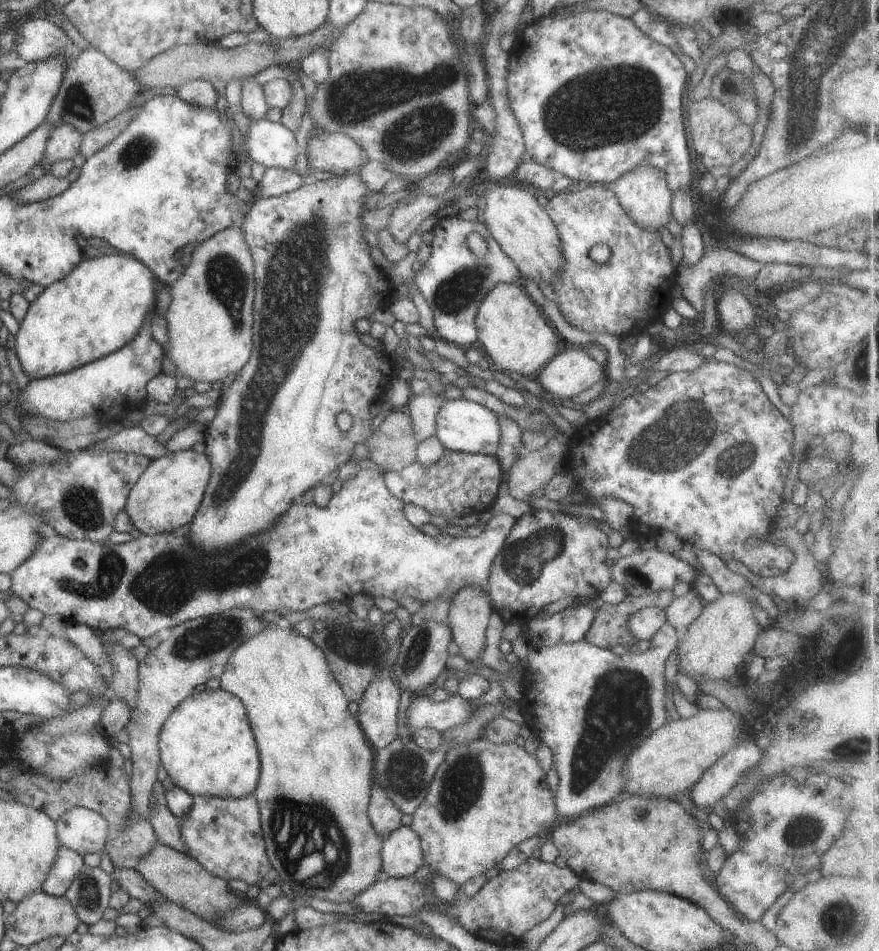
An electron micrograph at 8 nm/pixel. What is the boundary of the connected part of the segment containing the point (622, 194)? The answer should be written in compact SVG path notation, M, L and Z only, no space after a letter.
M638 166L623 173L615 182L609 184L609 187L623 212L642 229L659 233L659 228L667 226L670 216L671 192L660 170L649 166Z

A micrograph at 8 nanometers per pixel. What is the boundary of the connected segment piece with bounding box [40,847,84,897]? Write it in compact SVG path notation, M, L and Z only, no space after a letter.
M59 847L40 890L54 897L63 897L63 893L69 888L83 865L82 856L78 852Z

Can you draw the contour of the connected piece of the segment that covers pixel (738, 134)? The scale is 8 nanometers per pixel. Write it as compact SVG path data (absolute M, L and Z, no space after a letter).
M709 95L697 100L684 102L687 111L687 132L691 138L691 148L699 156L701 164L709 171L713 166L726 166L727 168L741 158L751 142L752 127L744 125L738 114L720 100Z

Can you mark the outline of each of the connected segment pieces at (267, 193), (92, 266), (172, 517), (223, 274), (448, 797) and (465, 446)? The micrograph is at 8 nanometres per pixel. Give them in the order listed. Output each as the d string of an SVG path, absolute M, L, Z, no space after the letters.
M267 167L257 184L261 198L266 199L267 197L288 193L309 181L308 178L304 177L304 174L297 175L292 169Z
M105 254L97 257L82 256L80 262L63 278L48 284L45 290L43 290L33 302L28 303L28 309L25 311L21 320L19 320L18 330L13 336L14 344L12 349L15 351L18 358L20 369L30 378L30 380L42 379L43 377L68 373L73 369L96 361L98 358L104 357L105 355L120 349L126 342L129 342L129 340L135 336L135 333L139 330L141 323L144 321L144 314L147 311L151 311L152 306L154 306L155 293L153 291L154 286L153 282L151 282L151 278L154 278L154 275L140 260L133 259L131 256L126 256L125 254Z
M191 449L168 452L152 459L145 467L128 492L122 510L127 513L134 532L138 534L173 533L179 526L190 524L209 477L210 464L204 454Z
M231 225L214 235L211 235L208 239L201 241L197 245L190 248L191 259L189 263L184 266L181 274L165 288L168 290L170 296L170 302L165 312L165 320L167 323L167 354L169 354L169 360L175 366L175 376L185 376L193 382L212 382L222 381L225 376L229 374L235 374L241 367L247 362L249 355L252 351L252 300L254 297L254 278L252 275L252 258L249 252L249 247L245 244L245 239L241 234L241 229L236 225Z
M481 737L474 741L467 741L462 749L457 746L449 749L444 754L443 760L435 769L431 780L429 780L423 802L411 813L411 818L413 819L409 826L412 828L412 831L419 836L422 852L422 864L427 864L427 866L429 866L429 874L433 877L443 874L445 878L448 878L458 886L457 890L462 890L461 885L466 880L469 880L471 876L475 876L480 872L483 872L484 874L485 870L489 869L496 862L499 863L507 852L509 852L509 850L511 850L511 848L516 844L523 842L526 838L531 838L531 836L543 831L543 829L546 829L546 833L543 832L543 834L548 834L554 824L559 821L559 818L558 816L555 816L554 811L554 797L551 795L551 792L549 792L549 786L545 780L545 773L543 773L543 770L539 768L539 764L537 763L535 756L528 754L525 752L523 747L516 745L514 742L492 743Z
M447 399L436 414L434 435L450 451L496 456L500 437L500 424L494 412L480 404L460 399Z

